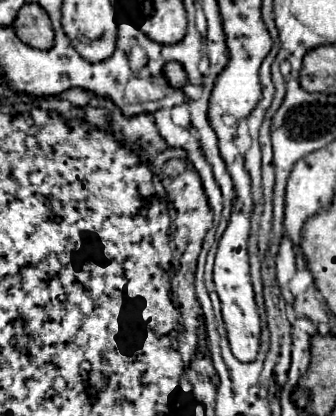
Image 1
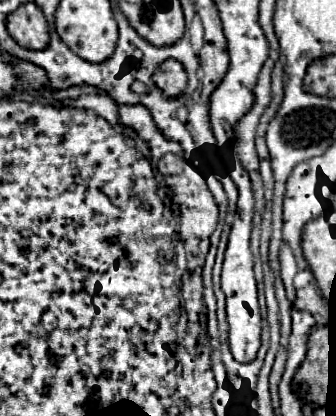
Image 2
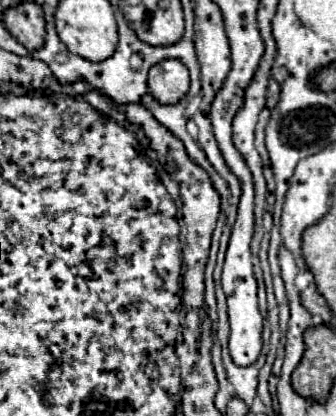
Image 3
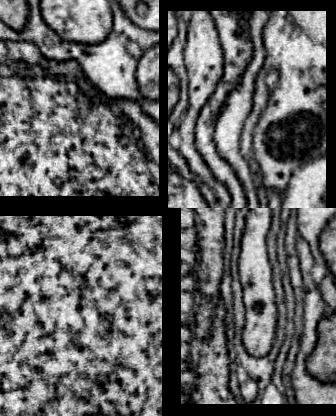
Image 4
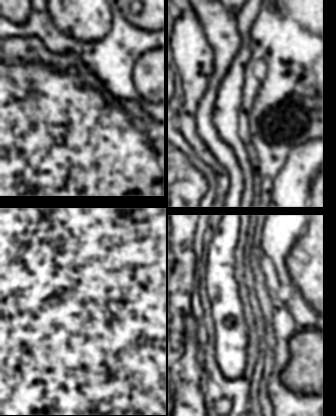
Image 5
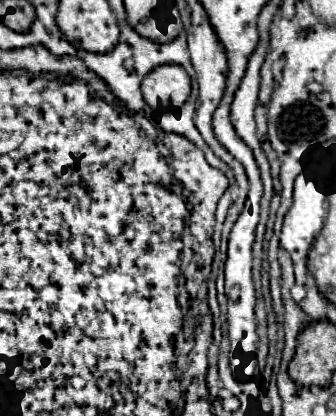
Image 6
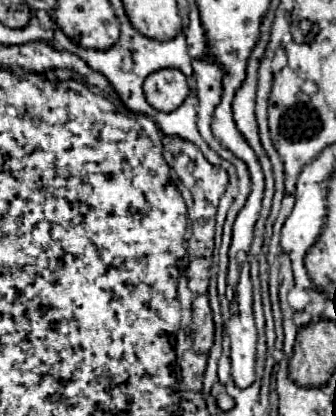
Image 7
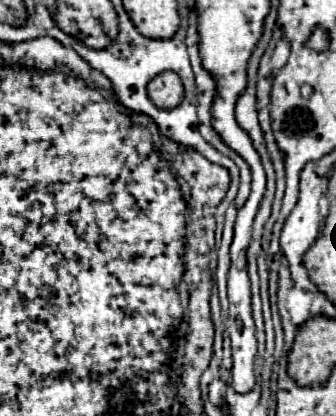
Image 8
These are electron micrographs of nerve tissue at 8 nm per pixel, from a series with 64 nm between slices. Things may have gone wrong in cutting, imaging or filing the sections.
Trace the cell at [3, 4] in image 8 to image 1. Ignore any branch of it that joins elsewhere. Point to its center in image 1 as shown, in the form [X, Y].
[33, 25]

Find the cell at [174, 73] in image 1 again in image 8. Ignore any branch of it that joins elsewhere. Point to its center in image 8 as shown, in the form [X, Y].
[166, 91]

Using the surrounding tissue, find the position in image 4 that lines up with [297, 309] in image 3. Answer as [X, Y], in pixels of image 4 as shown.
[314, 298]

